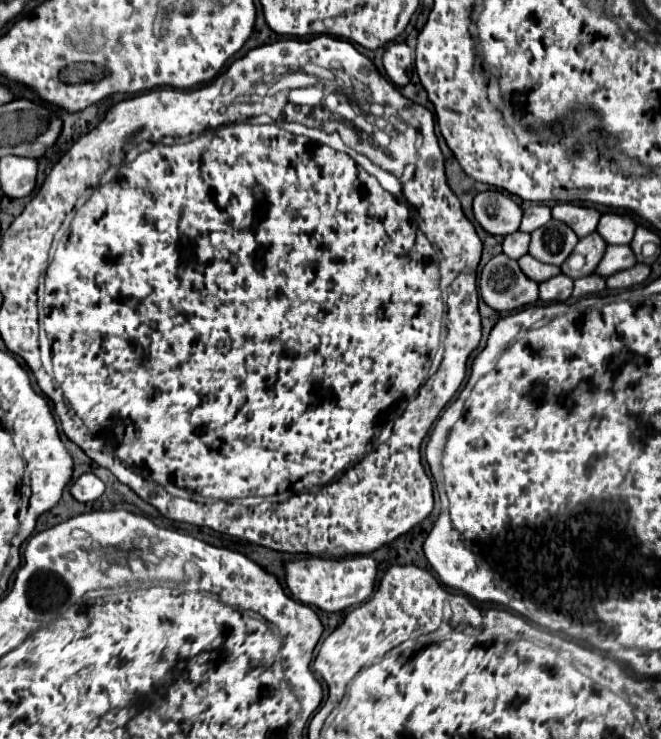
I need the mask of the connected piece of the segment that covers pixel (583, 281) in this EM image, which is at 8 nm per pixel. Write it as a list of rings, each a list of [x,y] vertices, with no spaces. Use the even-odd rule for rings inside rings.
[[[587,275],[575,281],[575,289],[573,289],[573,297],[583,297],[583,295],[595,295],[601,293],[605,289],[605,279],[603,277],[595,277],[595,275]]]

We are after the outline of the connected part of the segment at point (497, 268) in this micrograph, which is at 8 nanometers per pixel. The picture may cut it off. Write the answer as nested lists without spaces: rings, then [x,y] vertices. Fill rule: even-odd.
[[[497,255],[481,271],[479,293],[483,301],[503,313],[531,305],[539,299],[539,285],[523,275],[517,261]]]

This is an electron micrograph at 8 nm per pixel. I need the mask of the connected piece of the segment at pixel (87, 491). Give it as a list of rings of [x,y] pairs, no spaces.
[[[83,473],[83,475],[79,475],[75,479],[75,483],[69,485],[69,493],[77,501],[83,501],[83,503],[99,499],[103,495],[103,491],[105,491],[103,481],[97,475],[93,475],[93,473]]]

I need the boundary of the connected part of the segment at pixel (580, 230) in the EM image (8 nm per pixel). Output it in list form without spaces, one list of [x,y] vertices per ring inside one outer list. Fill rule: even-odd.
[[[557,203],[551,209],[553,219],[567,223],[577,237],[585,237],[589,233],[595,231],[595,225],[599,223],[599,211],[595,211],[593,207],[579,207],[579,205],[571,205],[571,203]]]

